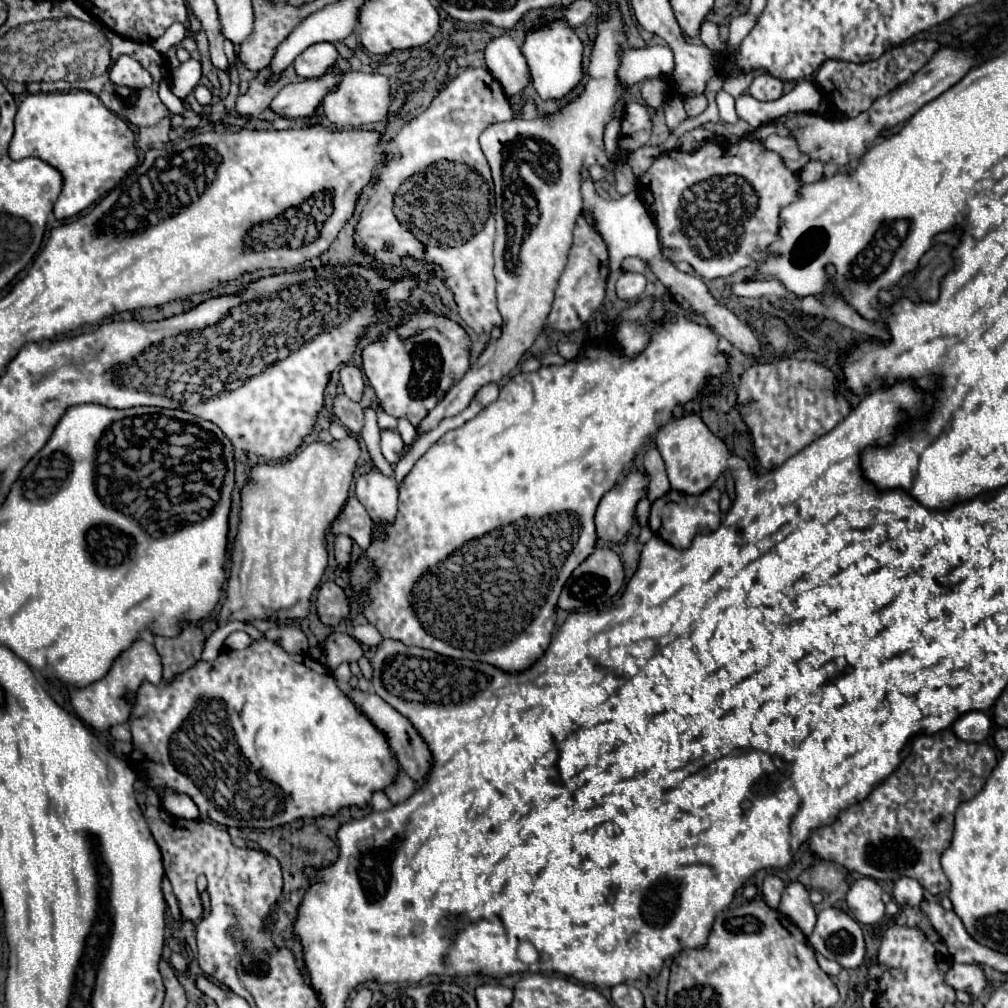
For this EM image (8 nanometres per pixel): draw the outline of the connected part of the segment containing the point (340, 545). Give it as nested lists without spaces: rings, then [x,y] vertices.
[[[338,534],[336,542],[334,542],[334,556],[336,556],[340,570],[348,570],[350,552],[352,552],[352,538],[346,534]]]

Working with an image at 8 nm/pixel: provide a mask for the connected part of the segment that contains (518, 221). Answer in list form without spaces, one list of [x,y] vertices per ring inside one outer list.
[[[610,2],[608,14],[596,26],[584,92],[554,114],[536,120],[518,118],[492,124],[482,132],[480,146],[492,168],[496,192],[494,276],[498,280],[498,310],[504,318],[502,336],[488,344],[472,370],[428,412],[418,434],[432,430],[446,416],[460,414],[486,382],[500,382],[510,374],[524,352],[528,352],[534,340],[544,332],[544,320],[554,302],[556,282],[572,246],[572,230],[582,212],[582,170],[592,164],[608,162],[604,128],[612,118],[624,112],[624,92],[618,78],[624,42],[626,30],[620,6],[618,2]]]

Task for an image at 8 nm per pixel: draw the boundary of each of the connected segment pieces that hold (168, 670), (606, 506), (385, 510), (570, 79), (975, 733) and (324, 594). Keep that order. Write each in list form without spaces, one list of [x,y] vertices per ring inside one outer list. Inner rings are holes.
[[[198,626],[186,628],[176,640],[156,638],[156,650],[162,658],[166,682],[172,682],[176,676],[186,672],[194,662],[200,660],[204,640],[206,636]]]
[[[630,472],[620,478],[616,490],[604,494],[596,510],[596,530],[600,538],[620,542],[634,524],[636,502],[646,496],[648,478],[640,472]]]
[[[372,470],[356,480],[356,496],[364,504],[372,520],[382,522],[378,534],[386,532],[386,526],[394,522],[398,512],[398,486],[394,478],[382,476],[378,470]]]
[[[556,18],[530,28],[524,36],[522,54],[528,62],[532,86],[544,100],[566,96],[582,78],[582,40],[570,28],[566,18]]]
[[[968,712],[954,722],[954,732],[956,732],[956,736],[960,736],[960,740],[982,742],[982,740],[986,740],[990,726],[992,726],[992,722],[984,712]]]
[[[324,582],[318,592],[318,616],[324,626],[334,628],[342,620],[348,618],[352,610],[352,600],[344,594],[344,590],[336,582]]]

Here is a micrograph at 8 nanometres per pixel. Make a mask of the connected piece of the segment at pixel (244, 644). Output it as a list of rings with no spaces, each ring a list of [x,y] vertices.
[[[234,632],[226,638],[224,646],[232,648],[232,650],[244,650],[244,648],[248,648],[248,634],[246,632]]]

